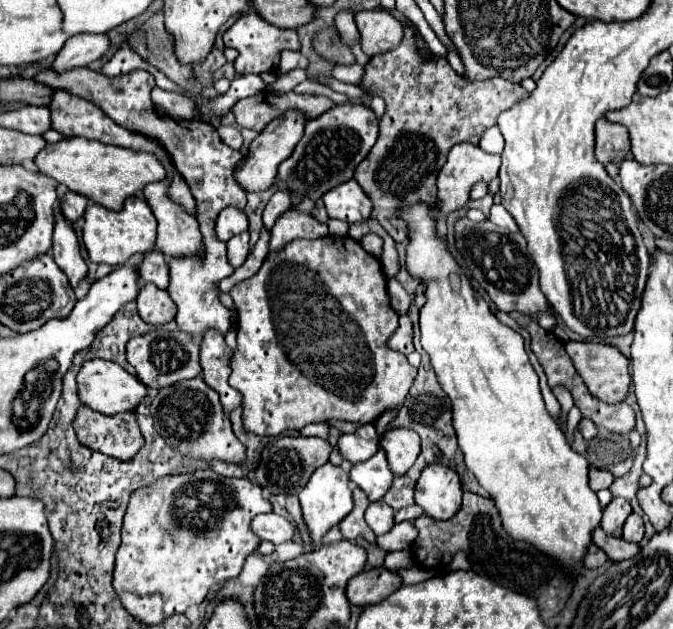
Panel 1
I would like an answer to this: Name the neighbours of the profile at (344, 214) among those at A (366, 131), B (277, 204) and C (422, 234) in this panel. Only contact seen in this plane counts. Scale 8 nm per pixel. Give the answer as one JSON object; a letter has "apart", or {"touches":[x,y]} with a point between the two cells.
{"A":{"touches":[336,186]},"B":"apart","C":"apart"}

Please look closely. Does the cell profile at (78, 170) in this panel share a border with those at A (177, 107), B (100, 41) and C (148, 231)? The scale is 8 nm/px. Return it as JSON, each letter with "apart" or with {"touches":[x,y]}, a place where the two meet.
{"A":"apart","B":"apart","C":{"touches":[114,210]}}

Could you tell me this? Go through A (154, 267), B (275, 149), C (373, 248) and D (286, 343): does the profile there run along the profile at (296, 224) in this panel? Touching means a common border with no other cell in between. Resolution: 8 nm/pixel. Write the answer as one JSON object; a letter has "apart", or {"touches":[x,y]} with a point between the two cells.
{"A":"apart","B":"apart","C":"apart","D":{"touches":[297,238]}}

